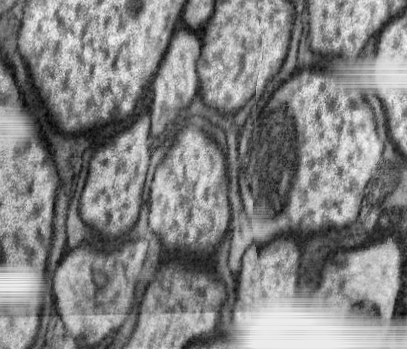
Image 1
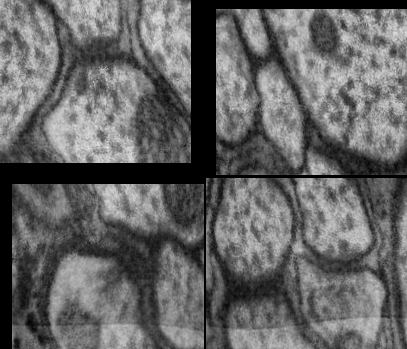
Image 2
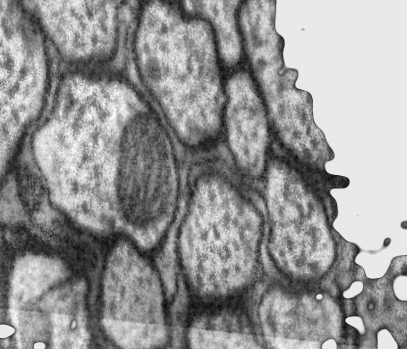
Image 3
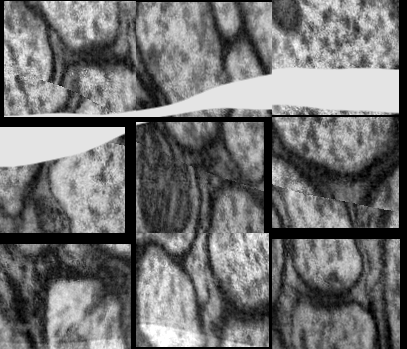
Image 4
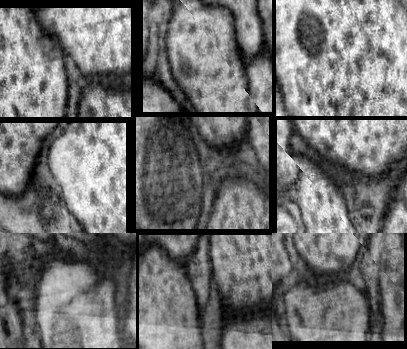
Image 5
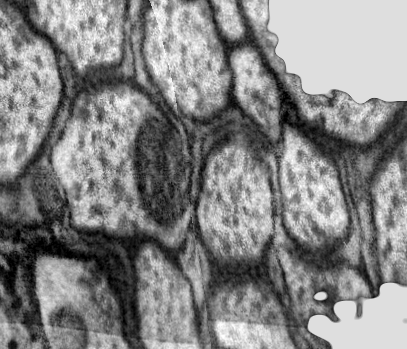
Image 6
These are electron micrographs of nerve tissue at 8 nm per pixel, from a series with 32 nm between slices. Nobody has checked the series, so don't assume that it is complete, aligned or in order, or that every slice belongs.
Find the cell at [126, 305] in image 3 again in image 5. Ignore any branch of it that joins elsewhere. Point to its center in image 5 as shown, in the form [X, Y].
[165, 323]

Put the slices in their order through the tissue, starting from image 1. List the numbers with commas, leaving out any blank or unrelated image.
1, 6, 2, 4, 3, 5

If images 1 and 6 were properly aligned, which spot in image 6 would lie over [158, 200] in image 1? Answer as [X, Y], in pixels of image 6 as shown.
[265, 206]

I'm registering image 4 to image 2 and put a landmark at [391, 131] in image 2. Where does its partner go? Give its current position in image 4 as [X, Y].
[355, 144]

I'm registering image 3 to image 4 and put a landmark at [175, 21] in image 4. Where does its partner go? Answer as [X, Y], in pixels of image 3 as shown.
[177, 42]

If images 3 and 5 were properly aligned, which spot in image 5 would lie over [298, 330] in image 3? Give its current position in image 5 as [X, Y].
[325, 323]

